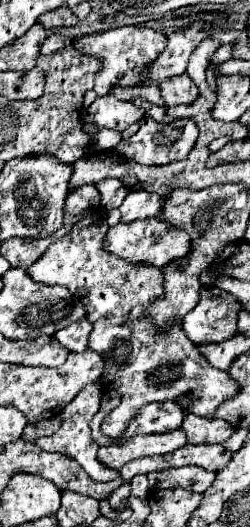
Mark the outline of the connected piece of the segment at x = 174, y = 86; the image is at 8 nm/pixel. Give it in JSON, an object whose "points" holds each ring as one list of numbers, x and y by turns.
{"points":[[186,73,174,79,166,79,166,83,160,83,160,91,166,101,166,107,190,105,198,97,198,87]]}

